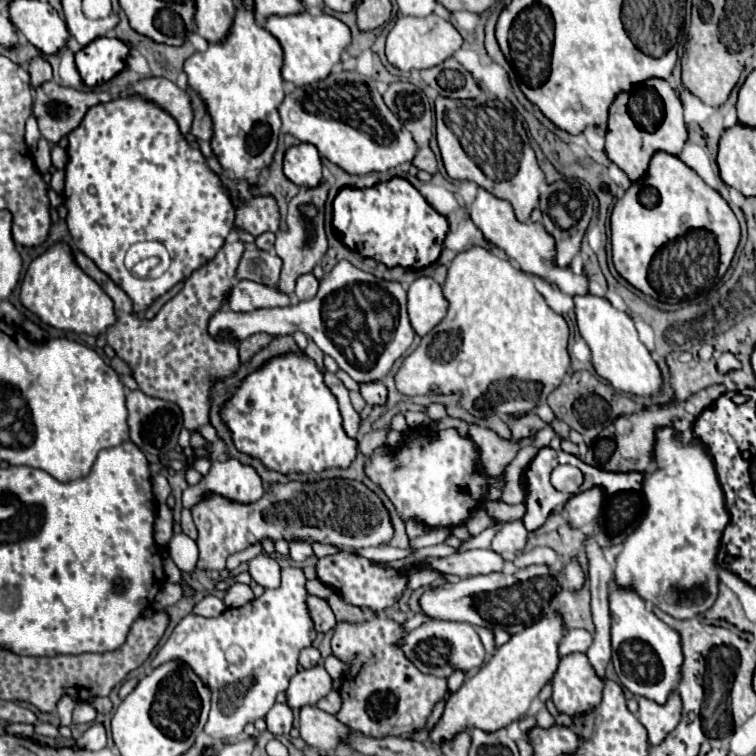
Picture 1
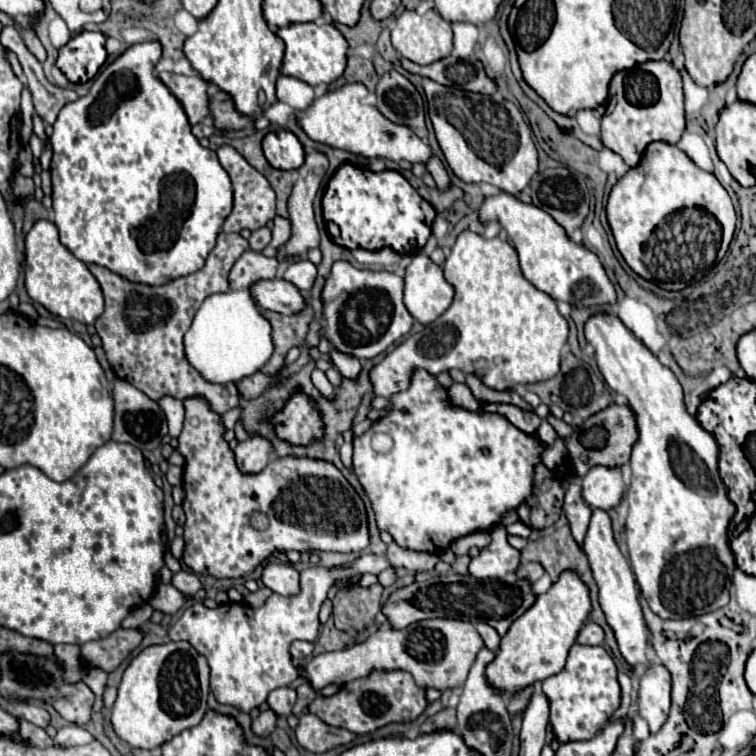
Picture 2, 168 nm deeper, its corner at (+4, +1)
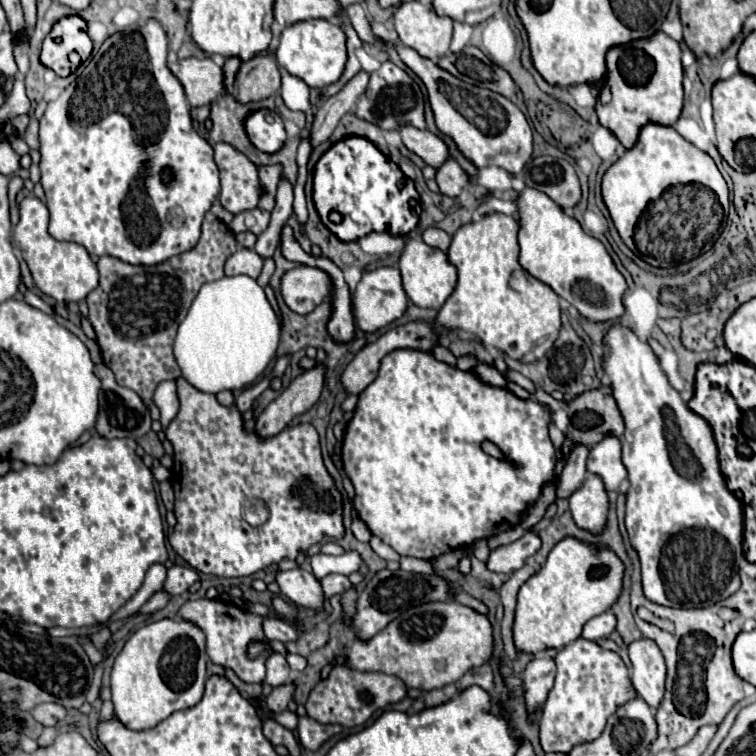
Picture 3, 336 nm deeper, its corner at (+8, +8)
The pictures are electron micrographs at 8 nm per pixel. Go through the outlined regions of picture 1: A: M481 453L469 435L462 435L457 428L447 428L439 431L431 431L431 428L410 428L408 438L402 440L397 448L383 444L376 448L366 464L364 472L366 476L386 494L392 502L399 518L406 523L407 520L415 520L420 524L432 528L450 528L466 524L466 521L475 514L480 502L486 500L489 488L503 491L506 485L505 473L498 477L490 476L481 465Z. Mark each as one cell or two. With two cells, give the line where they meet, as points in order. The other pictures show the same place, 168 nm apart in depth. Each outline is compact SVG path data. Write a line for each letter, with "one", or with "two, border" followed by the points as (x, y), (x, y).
A: one

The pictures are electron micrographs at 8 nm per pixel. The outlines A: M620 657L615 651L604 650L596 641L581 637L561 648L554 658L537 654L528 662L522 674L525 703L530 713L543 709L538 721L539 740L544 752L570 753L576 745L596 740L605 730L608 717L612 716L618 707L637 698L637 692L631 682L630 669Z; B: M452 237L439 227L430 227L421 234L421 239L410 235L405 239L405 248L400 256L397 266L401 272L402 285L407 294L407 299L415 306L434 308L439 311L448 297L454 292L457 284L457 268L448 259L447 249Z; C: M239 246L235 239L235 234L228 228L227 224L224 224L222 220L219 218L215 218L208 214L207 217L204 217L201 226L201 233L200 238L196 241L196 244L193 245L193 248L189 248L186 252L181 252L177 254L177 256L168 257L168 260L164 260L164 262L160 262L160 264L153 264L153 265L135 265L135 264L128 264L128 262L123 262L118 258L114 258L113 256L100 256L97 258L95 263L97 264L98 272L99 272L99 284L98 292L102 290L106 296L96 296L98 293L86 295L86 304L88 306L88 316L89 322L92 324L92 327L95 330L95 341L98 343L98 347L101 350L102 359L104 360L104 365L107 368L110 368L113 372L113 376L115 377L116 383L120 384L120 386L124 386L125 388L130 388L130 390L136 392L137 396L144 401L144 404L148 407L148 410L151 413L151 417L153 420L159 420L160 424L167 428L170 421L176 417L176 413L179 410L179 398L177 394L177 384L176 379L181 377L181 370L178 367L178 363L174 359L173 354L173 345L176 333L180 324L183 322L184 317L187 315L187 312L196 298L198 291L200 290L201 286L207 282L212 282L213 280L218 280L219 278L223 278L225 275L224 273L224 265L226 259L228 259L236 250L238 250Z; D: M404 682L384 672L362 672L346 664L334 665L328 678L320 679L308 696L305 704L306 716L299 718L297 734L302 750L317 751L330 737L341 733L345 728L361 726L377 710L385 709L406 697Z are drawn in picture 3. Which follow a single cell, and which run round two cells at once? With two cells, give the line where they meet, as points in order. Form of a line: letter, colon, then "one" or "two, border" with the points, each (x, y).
A: two, border (554, 658), (556, 666), (554, 681), (547, 692), (543, 707)
B: two, border (420, 239), (423, 239), (429, 245), (446, 251)
C: two, border (175, 380), (164, 380), (153, 393), (152, 401), (158, 408), (159, 419)
D: two, border (306, 715), (321, 723), (338, 724), (344, 728)

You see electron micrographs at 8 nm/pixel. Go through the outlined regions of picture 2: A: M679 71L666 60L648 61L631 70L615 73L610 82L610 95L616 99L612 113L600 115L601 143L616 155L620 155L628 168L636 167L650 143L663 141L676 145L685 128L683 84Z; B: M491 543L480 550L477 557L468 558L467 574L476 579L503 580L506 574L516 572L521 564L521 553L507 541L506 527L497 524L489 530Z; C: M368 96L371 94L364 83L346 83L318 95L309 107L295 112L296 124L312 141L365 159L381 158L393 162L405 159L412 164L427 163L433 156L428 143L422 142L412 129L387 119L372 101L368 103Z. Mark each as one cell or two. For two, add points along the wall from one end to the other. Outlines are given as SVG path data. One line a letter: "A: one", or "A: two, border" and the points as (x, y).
A: one
B: one
C: one

